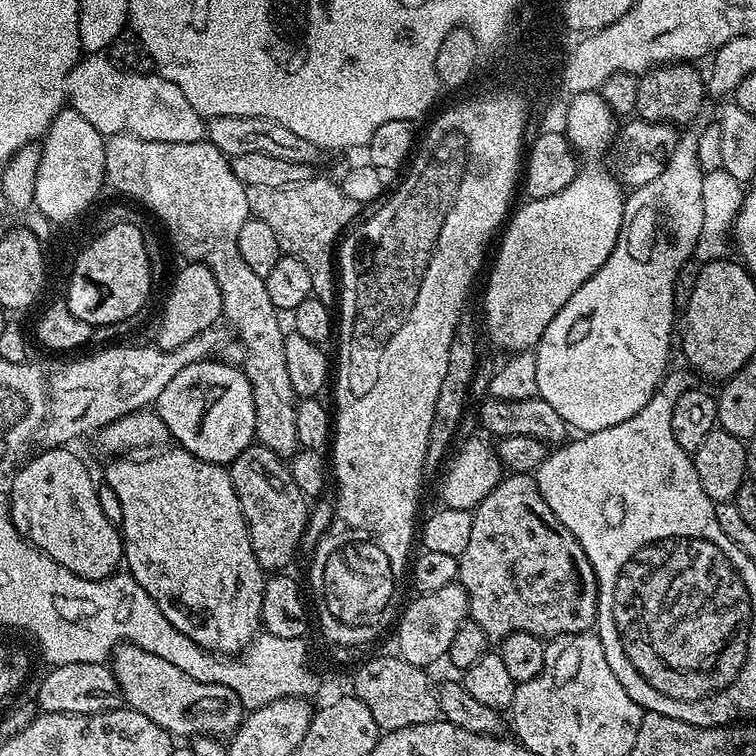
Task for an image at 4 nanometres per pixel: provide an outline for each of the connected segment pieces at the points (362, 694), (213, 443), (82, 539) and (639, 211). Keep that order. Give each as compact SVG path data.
M399 654L376 656L360 669L352 672L354 678L353 696L370 709L370 715L380 727L381 733L393 732L406 726L418 726L441 719L440 697L428 681L429 673L403 660Z
M215 359L199 360L197 364L186 366L182 370L178 370L178 374L174 374L174 378L170 378L170 386L166 386L166 390L162 390L162 394L154 402L155 411L159 412L160 418L164 425L168 427L168 435L179 447L190 453L192 456L198 457L199 460L205 460L211 464L231 465L232 459L238 454L242 454L242 450L246 450L249 444L253 443L256 435L256 427L254 426L254 400L252 398L252 387L250 382L244 376L243 371L239 367L231 368L228 364L215 364Z
M52 446L41 456L36 456L16 476L10 491L12 522L20 533L35 544L44 555L58 562L66 570L87 580L107 580L121 567L124 546L117 525L112 524L98 502L97 485L92 484L88 468L64 446Z
M684 130L679 133L677 145L668 154L668 161L665 164L665 169L662 170L662 174L658 178L651 179L646 185L633 188L627 193L624 202L624 225L620 228L614 250L608 255L604 265L568 299L566 306L562 306L562 310L558 310L558 314L550 322L550 326L546 326L546 330L540 336L539 344L535 345L536 369L538 370L536 391L538 396L548 402L568 426L573 429L574 427L581 428L579 430L581 433L587 434L598 430L606 430L610 426L618 426L618 422L626 422L626 418L638 414L638 410L642 410L642 406L646 406L646 402L652 399L653 394L661 387L662 381L669 371L668 346L672 342L672 314L676 310L673 294L676 285L676 271L681 266L689 263L697 238L700 235L703 218L702 186L705 173L700 169L700 163L696 157L700 134L696 130L693 130L693 132L688 131L692 130Z

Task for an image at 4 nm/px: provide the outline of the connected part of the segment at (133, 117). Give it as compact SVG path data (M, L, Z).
M88 54L76 61L66 85L67 103L96 131L109 136L137 136L158 142L198 142L205 139L206 122L186 102L186 94L159 74L127 72L104 54Z

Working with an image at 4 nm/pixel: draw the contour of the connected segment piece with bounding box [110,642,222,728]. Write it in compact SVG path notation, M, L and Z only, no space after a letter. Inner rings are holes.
M127 642L116 645L110 657L110 667L119 691L124 691L123 703L135 712L146 714L146 718L153 720L159 728L172 724L172 720L184 712L184 700L192 700L192 696L208 696L208 692L220 692L222 688L220 684L199 684L190 678L190 674L178 670L178 666L170 666L164 658Z

